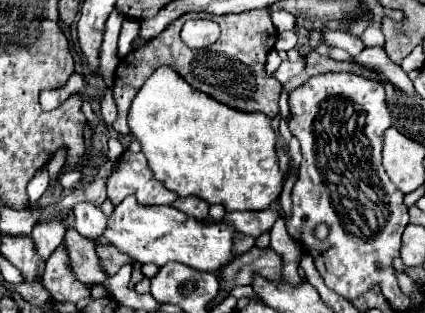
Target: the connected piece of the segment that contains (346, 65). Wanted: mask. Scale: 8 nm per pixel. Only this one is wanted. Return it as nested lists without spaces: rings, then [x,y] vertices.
[[[311,51],[307,56],[307,67],[297,77],[292,78],[290,84],[284,84],[282,90],[292,92],[298,86],[306,83],[306,81],[314,75],[327,72],[353,72],[355,74],[374,78],[380,82],[379,77],[368,68],[364,68],[357,63],[349,61],[336,61],[327,56],[320,55],[316,51]]]

